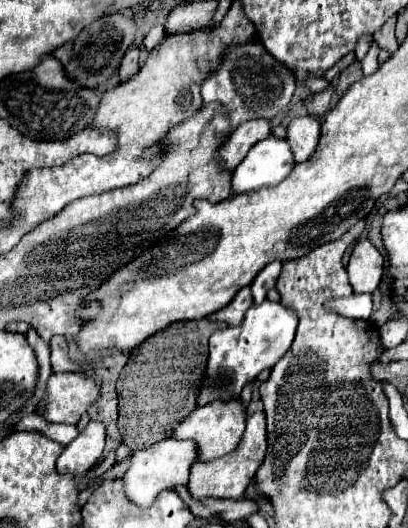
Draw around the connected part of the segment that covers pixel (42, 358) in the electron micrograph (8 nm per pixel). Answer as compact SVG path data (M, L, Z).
M34 328L28 332L28 336L30 336L30 342L28 342L28 344L32 346L32 350L34 350L34 354L36 354L36 362L38 362L38 382L36 382L36 388L42 392L48 376L52 374L52 368L50 368L50 348L48 348L48 344L36 334Z

